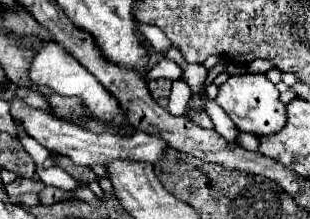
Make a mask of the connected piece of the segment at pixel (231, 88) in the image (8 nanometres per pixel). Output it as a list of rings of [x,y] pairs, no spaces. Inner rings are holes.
[[[237,74],[219,86],[217,104],[227,112],[233,124],[241,132],[249,132],[255,136],[275,134],[285,126],[285,104],[279,100],[279,90],[265,74]]]

